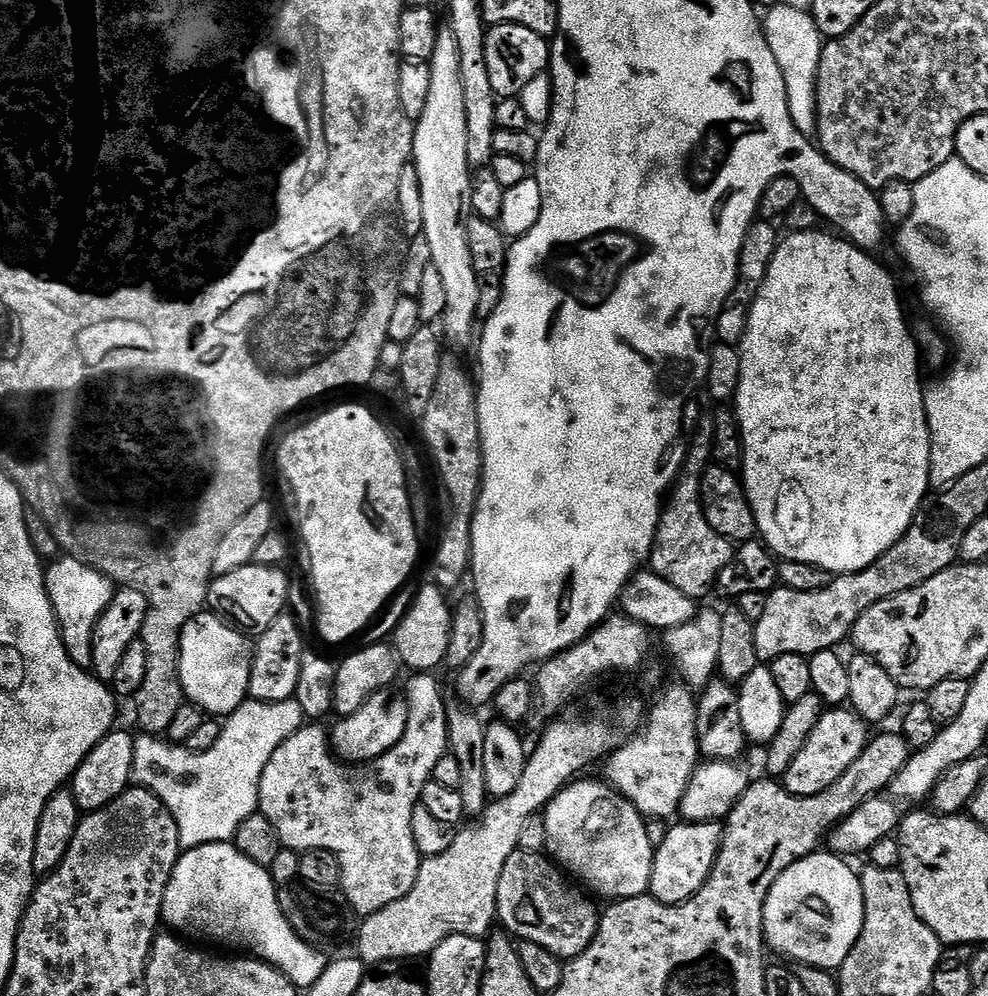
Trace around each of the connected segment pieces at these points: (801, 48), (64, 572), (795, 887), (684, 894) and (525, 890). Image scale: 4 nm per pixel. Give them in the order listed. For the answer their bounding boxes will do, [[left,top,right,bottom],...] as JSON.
[[762,2,824,137],[44,554,114,669],[764,850,864,970],[648,822,722,904],[496,850,601,962]]

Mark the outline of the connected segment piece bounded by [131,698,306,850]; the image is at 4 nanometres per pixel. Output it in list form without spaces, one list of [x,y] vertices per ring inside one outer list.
[[[249,698],[223,721],[218,742],[205,752],[194,754],[186,746],[165,742],[156,734],[137,735],[131,783],[153,792],[168,807],[178,826],[181,849],[223,844],[258,811],[262,774],[266,762],[274,758],[274,750],[305,724],[302,706],[294,698],[273,704]]]

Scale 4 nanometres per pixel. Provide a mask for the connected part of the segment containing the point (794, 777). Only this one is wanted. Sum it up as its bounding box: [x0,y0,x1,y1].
[782,706,869,796]

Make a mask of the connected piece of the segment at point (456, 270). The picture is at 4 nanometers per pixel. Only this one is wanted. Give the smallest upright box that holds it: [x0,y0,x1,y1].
[412,30,478,344]

